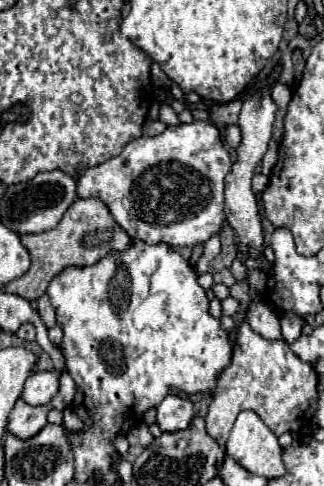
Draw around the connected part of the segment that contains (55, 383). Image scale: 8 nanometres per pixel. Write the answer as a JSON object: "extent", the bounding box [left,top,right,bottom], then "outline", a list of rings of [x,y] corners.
{"extent":[22,371,60,405],"outline":[[[38,371],[26,379],[22,399],[28,405],[46,405],[58,393],[60,377],[58,371]]]}

